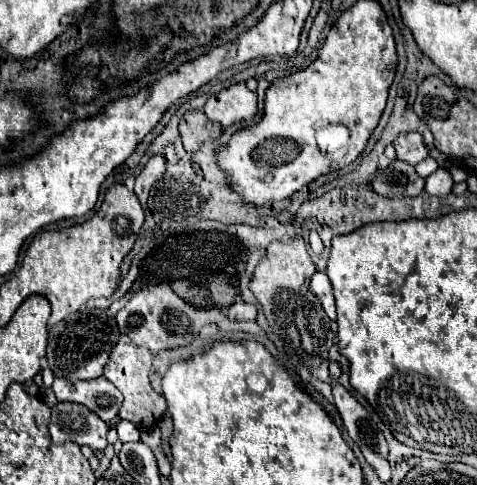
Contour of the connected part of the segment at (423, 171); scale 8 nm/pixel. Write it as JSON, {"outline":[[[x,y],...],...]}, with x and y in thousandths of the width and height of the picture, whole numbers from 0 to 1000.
{"outline":[[[893,324],[893,328],[889,328],[889,332],[881,332],[881,340],[872,340],[868,348],[872,348],[872,357],[876,357],[881,365],[897,365],[901,357],[910,357],[910,353],[918,348],[918,340],[914,340],[914,332],[910,332],[910,328]]]}

